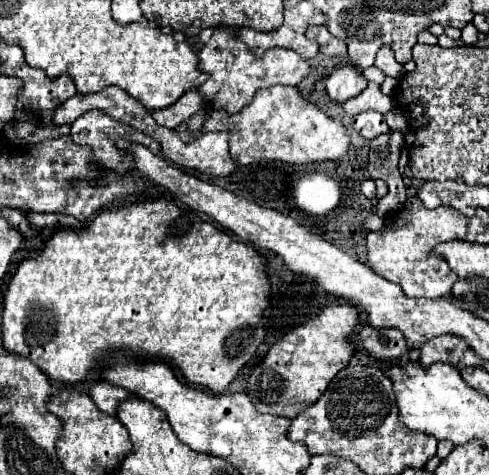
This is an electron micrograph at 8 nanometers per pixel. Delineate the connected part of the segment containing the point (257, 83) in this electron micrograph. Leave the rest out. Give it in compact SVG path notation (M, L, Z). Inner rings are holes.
M216 28L210 42L200 52L200 72L210 74L210 78L198 88L204 100L220 110L226 108L228 114L236 114L248 102L252 102L256 90L270 88L276 84L298 86L310 72L310 62L304 60L300 54L288 48L270 48L264 56L254 56L250 48L232 32L230 28Z

